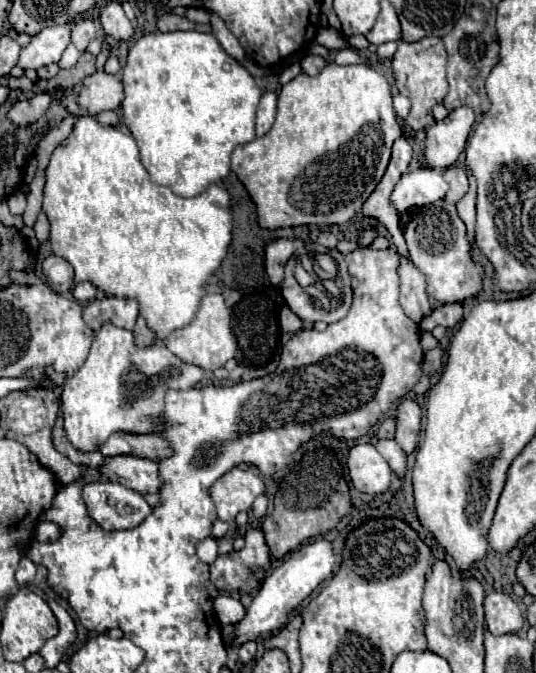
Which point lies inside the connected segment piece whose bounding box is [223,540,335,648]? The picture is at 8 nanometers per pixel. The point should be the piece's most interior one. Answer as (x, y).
(292, 580)

